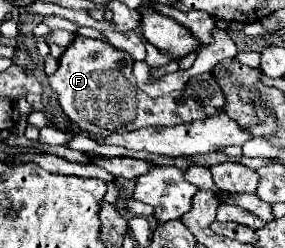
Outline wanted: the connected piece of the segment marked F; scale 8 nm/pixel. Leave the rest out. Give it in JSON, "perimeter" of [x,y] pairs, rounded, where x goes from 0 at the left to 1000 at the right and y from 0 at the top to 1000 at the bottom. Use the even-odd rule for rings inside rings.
{"perimeter":[[[263,141],[256,173],[207,238],[207,278],[186,302],[165,302],[165,327],[179,367],[207,391],[207,423],[228,464],[284,520],[361,552],[495,512],[614,504],[719,472],[705,423],[691,423],[691,407],[677,407],[642,367],[607,367],[558,399],[488,367],[474,310],[460,302],[460,270],[467,230],[446,206],[411,198],[375,165]]]}

